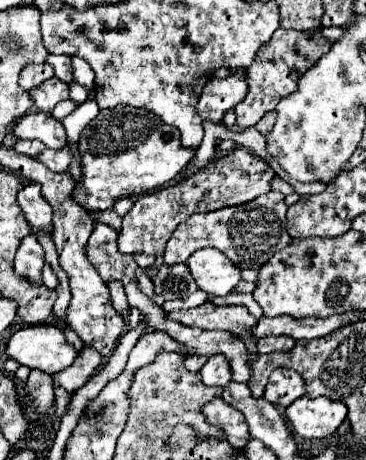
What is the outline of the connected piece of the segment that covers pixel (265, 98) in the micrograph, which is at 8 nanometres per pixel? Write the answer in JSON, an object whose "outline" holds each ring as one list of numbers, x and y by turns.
{"outline":[[276,29,274,37,262,45,256,53,256,59,252,61,252,65,246,69,246,79,248,79,248,95,244,97,244,101,240,101,234,111,238,117,238,127,246,129,256,125,268,111,272,111,278,101,290,93,296,91,296,79,310,69,324,53,328,53,330,49,330,41,324,39,320,35,320,31,306,31,306,33,298,33,298,31,290,31,290,29]]}

